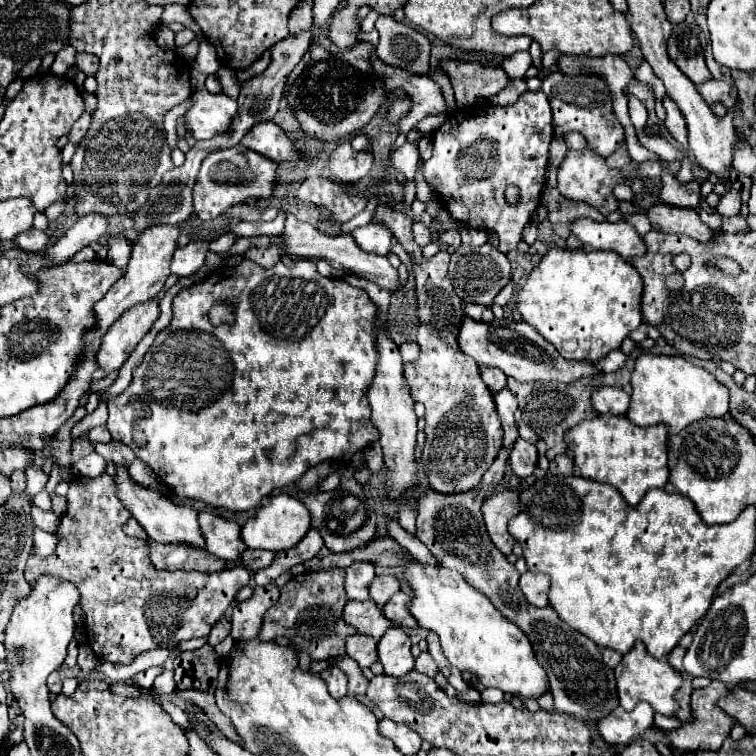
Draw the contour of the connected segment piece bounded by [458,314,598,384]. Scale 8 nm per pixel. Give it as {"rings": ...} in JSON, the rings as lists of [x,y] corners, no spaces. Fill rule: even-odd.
{"rings":[[[464,314],[460,330],[458,330],[458,346],[460,350],[474,358],[478,366],[496,366],[506,376],[516,378],[518,382],[532,380],[558,380],[558,382],[574,382],[582,376],[594,376],[598,370],[588,362],[568,362],[556,354],[556,348],[550,342],[544,342],[532,326],[526,322],[510,322],[508,318],[492,320],[492,322],[476,322]]]}

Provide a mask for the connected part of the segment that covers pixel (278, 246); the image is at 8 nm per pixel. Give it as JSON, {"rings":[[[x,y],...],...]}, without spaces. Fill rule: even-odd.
{"rings":[[[286,213],[284,232],[282,232],[282,242],[272,242],[268,248],[250,248],[244,252],[246,260],[256,262],[262,268],[272,268],[274,264],[280,262],[280,258],[284,254],[290,254],[294,258],[316,258],[316,260],[326,260],[332,268],[338,268],[346,274],[356,274],[360,278],[366,278],[374,284],[378,284],[380,288],[388,290],[390,294],[394,294],[396,290],[400,290],[400,278],[398,278],[398,270],[392,268],[392,264],[388,262],[388,258],[384,256],[376,256],[376,254],[368,254],[364,250],[360,250],[360,246],[356,246],[354,238],[350,234],[338,234],[338,236],[328,236],[320,230],[316,230],[312,224],[308,222],[298,222],[292,213]]]}

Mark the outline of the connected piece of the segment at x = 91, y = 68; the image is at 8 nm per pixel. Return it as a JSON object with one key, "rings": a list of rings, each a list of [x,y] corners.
{"rings":[[[78,52],[78,54],[76,54],[76,66],[78,66],[84,74],[88,74],[88,76],[94,76],[94,74],[96,74],[98,64],[100,64],[100,60],[98,60],[94,54],[84,54],[84,52]]]}

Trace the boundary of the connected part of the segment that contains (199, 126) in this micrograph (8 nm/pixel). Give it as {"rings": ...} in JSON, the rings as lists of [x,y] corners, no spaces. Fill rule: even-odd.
{"rings":[[[196,72],[192,76],[192,106],[184,114],[184,122],[196,140],[208,140],[216,136],[216,132],[228,130],[236,110],[236,100],[228,98],[224,92],[208,92],[202,74]]]}

